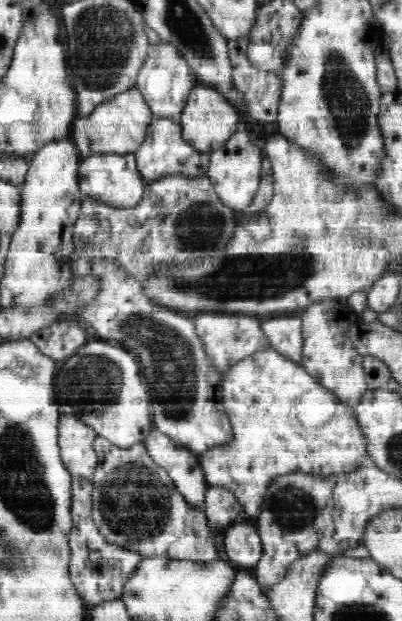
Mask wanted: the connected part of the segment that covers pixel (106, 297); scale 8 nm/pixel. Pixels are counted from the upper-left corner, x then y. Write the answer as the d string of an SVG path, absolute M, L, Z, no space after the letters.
M94 258L85 265L85 271L100 279L96 298L78 310L79 320L90 330L98 332L102 338L108 338L113 344L134 353L139 359L142 373L149 386L151 421L153 428L172 438L180 446L197 456L218 445L227 445L232 438L232 427L223 407L221 376L217 368L209 361L205 348L194 328L190 315L168 307L162 307L150 301L142 291L140 283L124 272L111 258Z

